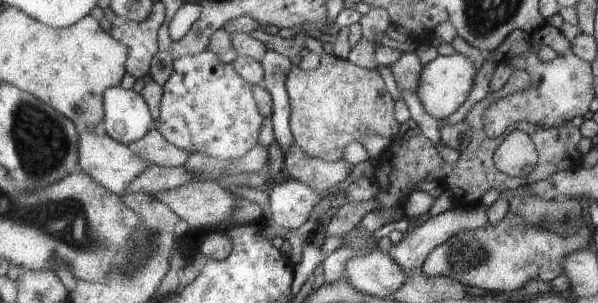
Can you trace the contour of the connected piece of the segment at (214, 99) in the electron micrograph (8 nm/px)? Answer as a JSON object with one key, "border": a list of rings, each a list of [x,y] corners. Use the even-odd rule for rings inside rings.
{"border":[[[205,49],[205,51],[197,53],[197,55],[185,55],[185,57],[179,57],[179,59],[173,61],[173,73],[171,73],[169,79],[163,83],[163,97],[161,97],[161,103],[159,103],[159,117],[155,117],[155,129],[161,133],[161,137],[163,137],[167,143],[175,145],[177,149],[187,151],[189,155],[207,155],[207,157],[217,159],[217,161],[235,161],[235,159],[241,159],[243,155],[247,155],[247,153],[257,145],[257,135],[259,135],[259,127],[261,127],[261,121],[263,121],[263,119],[265,119],[265,117],[259,115],[257,105],[255,105],[255,101],[253,101],[251,83],[245,81],[245,79],[233,69],[233,65],[223,63],[217,53]]]}

